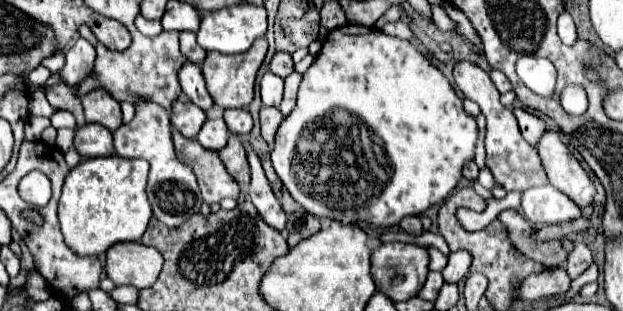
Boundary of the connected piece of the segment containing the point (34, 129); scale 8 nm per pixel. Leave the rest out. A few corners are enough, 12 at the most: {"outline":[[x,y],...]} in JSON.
{"outline":[[30,118],[24,128],[26,140],[40,140],[50,118]]}

